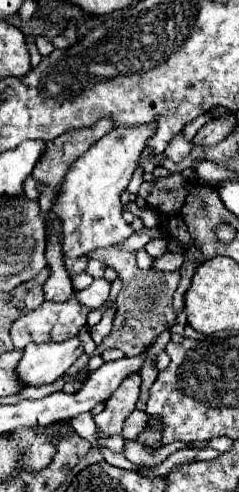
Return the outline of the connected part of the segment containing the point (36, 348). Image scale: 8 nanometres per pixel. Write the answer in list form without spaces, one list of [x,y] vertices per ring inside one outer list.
[[[78,337],[66,339],[62,343],[30,343],[24,349],[22,361],[18,365],[18,377],[26,387],[48,385],[60,379],[82,353],[84,347]]]

